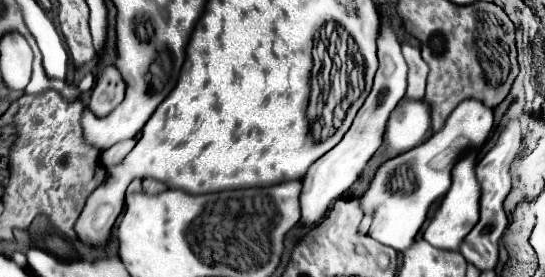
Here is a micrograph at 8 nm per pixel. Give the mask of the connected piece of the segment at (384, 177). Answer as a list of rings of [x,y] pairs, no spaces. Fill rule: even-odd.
[[[463,100],[449,114],[445,126],[439,132],[435,132],[429,140],[425,140],[423,144],[411,148],[409,152],[403,152],[403,154],[383,162],[377,168],[367,192],[363,192],[363,196],[359,196],[363,214],[373,216],[373,220],[371,220],[371,238],[385,244],[385,246],[395,248],[397,252],[403,252],[405,248],[409,248],[413,244],[415,234],[419,232],[421,224],[427,218],[429,206],[439,196],[447,194],[447,190],[451,186],[451,168],[453,168],[453,164],[459,160],[459,156],[465,150],[469,150],[471,144],[483,146],[483,142],[487,140],[491,128],[493,128],[493,110],[487,108],[485,104],[481,104],[479,100]],[[401,164],[407,164],[415,174],[413,192],[391,192],[389,186],[387,186],[391,182],[391,176],[393,176],[395,168],[401,166]]]

